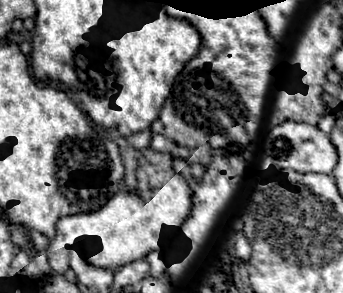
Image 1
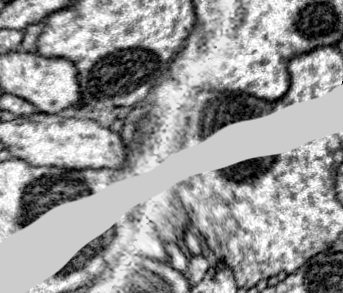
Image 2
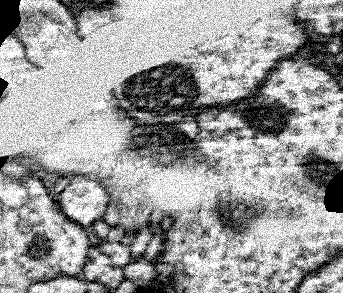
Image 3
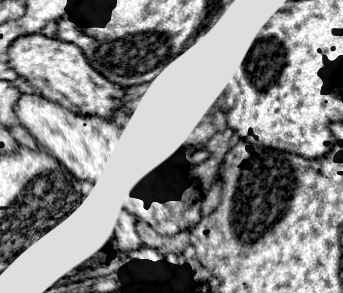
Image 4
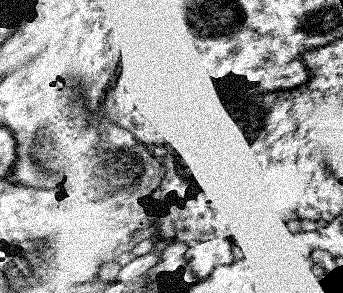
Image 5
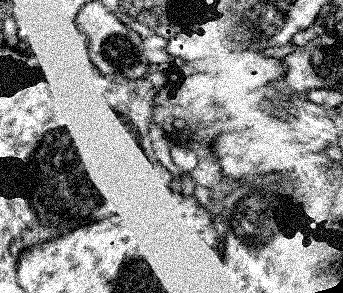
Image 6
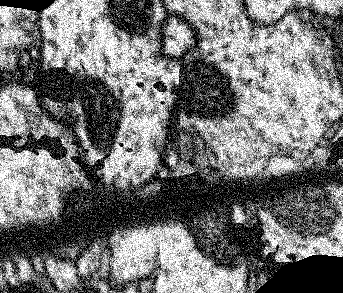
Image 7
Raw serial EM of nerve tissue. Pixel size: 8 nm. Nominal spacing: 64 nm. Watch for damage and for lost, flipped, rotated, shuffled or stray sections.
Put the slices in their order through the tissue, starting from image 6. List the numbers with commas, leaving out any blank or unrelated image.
6, 4, 1, 7, 2, 5, 3

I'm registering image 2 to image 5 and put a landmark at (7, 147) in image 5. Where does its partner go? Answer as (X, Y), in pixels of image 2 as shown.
(59, 79)

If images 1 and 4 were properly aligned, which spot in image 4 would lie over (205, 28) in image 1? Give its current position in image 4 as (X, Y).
(328, 154)

